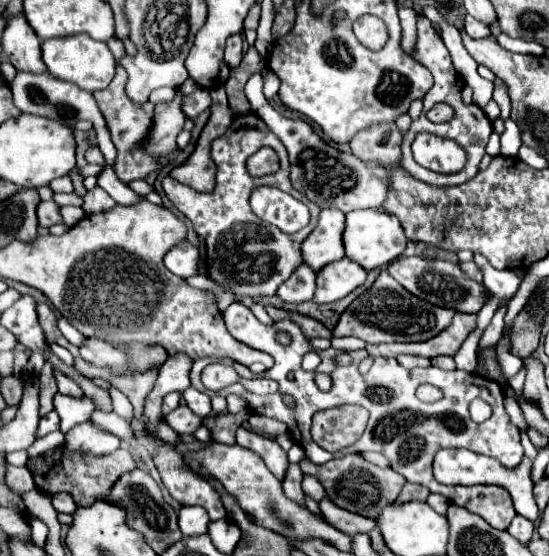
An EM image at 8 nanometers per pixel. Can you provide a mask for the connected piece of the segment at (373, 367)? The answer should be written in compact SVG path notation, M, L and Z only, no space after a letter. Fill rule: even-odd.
M233 303L231 307L227 307L227 309L223 311L223 319L225 319L225 323L227 323L229 333L231 333L237 341L241 341L241 343L245 343L245 345L249 345L249 347L255 347L255 349L259 349L259 351L267 351L267 353L275 359L275 367L269 369L269 371L265 371L263 377L275 379L275 381L279 383L279 389L277 389L277 393L269 393L269 395L255 395L255 393L245 391L241 383L235 383L235 385L229 385L227 389L221 389L219 395L223 395L223 397L229 395L229 393L243 395L243 397L249 401L249 407L251 407L253 413L257 413L257 415L267 415L267 417L275 417L275 419L287 423L289 435L293 437L293 441L297 441L297 443L305 449L307 457L309 457L313 463L325 463L329 457L333 457L333 455L325 453L325 449L321 449L317 443L313 443L313 439L311 439L311 435L309 435L309 427L311 427L313 415L315 415L319 409L325 409L325 407L341 407L341 405L345 405L345 403L357 403L357 405L369 409L371 417L369 417L369 425L367 425L367 429L365 429L363 437L361 437L355 445L351 445L349 449L345 449L345 451L349 451L349 453L379 451L379 453L383 453L383 455L391 461L391 467L393 467L397 473L401 473L407 481L425 485L429 491L445 495L451 503L455 503L455 505L459 505L459 507L465 507L465 509L469 509L469 511L481 515L491 527L501 529L501 531L507 531L507 527L511 525L511 521L513 521L513 517L515 517L513 501L511 501L511 495L509 495L507 489L503 489L503 487L499 487L499 485L473 485L473 487L455 485L455 487L447 487L447 485L441 485L441 483L435 481L433 469L431 469L433 455L435 455L435 451L441 449L441 447L467 447L467 449L471 449L471 451L475 451L475 453L479 453L479 455L489 455L489 457L499 459L499 463L501 463L503 467L507 467L507 469L515 469L517 465L521 465L521 461L523 461L523 447L521 447L519 429L511 423L509 415L505 413L505 407L503 407L505 393L503 393L503 389L501 389L493 379L485 379L485 377L479 377L479 375L473 375L473 373L467 373L467 371L443 371L443 369L437 369L437 367L427 367L427 369L419 369L419 367L417 367L417 369L405 369L405 367L401 367L401 365L397 363L397 359L391 359L391 357L369 357L369 353L367 353L365 349L361 349L361 351L349 351L349 355L353 357L353 363L347 365L347 367L335 367L331 359L337 355L337 351L335 351L333 347L329 347L329 349L325 349L325 351L319 351L319 355L321 355L323 361L319 363L317 371L325 371L325 373L329 373L331 379L333 379L331 391L329 391L329 393L323 393L323 391L317 389L317 385L315 385L315 381L313 381L313 377L315 377L317 371L305 371L305 369L301 367L301 357L303 357L307 351L315 351L315 349L313 349L313 345L309 343L309 339L305 337L305 333L301 331L301 327L299 327L295 321L291 321L291 319L281 319L281 321L275 321L273 325L263 325L249 309L247 309L245 305L241 305L241 303ZM279 331L287 331L287 333L293 337L293 343L291 343L289 347L283 347L283 345L279 345L279 343L275 341L275 335L277 335ZM367 359L369 359L369 365L363 367L363 361L367 361ZM289 371L295 373L293 379L287 379L287 373L289 373ZM423 383L429 383L429 385L435 385L437 389L441 389L443 397L441 397L439 401L435 401L435 403L421 403L421 401L417 399L415 391L417 391L417 387L423 385ZM285 395L293 397L293 401L295 401L293 407L287 407L287 405L285 405L285 401L283 401ZM473 397L481 397L481 399L485 399L485 401L493 407L491 419L487 419L487 421L481 423L481 425L473 423L471 417L469 417L469 403L473 401Z

